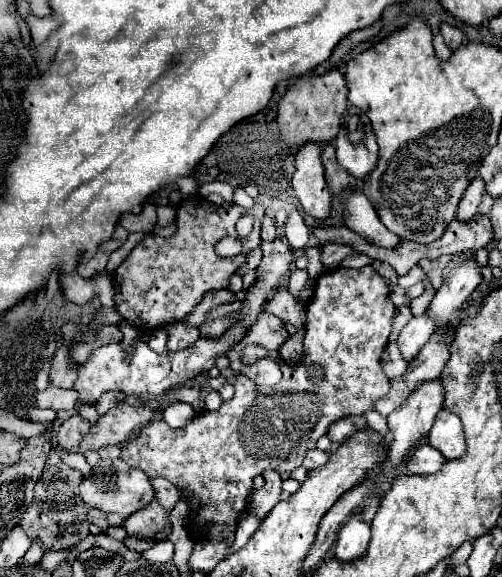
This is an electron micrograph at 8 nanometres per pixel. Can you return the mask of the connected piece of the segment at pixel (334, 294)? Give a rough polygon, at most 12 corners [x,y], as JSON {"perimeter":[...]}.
{"perimeter":[[373,269],[321,273],[303,361],[245,375],[123,461],[231,545],[253,477],[373,409],[395,305]]}

